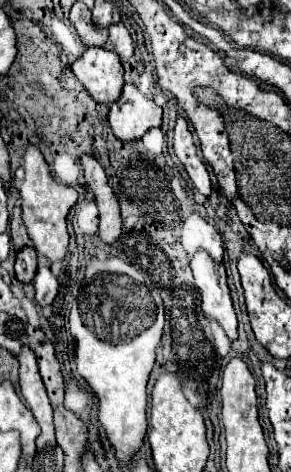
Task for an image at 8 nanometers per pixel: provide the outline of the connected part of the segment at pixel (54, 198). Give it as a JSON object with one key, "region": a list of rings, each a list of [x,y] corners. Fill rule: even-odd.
{"region":[[[35,144],[27,146],[23,154],[23,168],[25,168],[25,180],[21,182],[19,192],[21,192],[21,202],[23,202],[21,208],[23,208],[23,222],[25,222],[27,234],[37,252],[47,256],[51,262],[63,260],[69,246],[67,214],[69,214],[69,208],[77,202],[79,192],[77,188],[61,184],[51,176],[49,166]]]}

